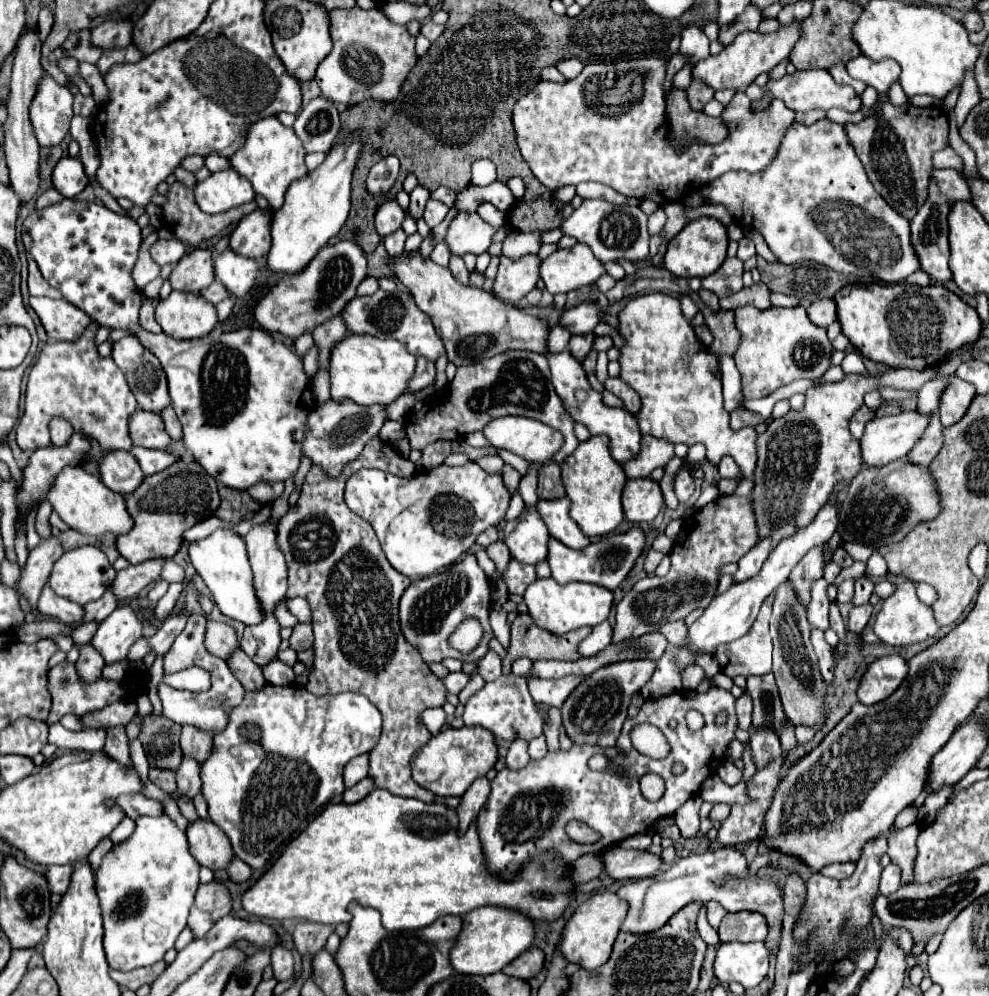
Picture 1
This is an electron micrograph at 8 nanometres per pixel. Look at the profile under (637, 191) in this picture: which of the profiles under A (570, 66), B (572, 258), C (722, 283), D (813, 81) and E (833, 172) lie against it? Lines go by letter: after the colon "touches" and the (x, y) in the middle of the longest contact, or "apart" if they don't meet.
A: touches (578, 73)
B: apart
C: apart
D: touches (784, 104)
E: touches (749, 170)

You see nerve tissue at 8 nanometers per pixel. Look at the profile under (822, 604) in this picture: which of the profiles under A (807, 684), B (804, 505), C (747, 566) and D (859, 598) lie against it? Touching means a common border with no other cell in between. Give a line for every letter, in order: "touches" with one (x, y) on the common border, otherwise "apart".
A: touches (807, 618)
B: apart
C: apart
D: apart

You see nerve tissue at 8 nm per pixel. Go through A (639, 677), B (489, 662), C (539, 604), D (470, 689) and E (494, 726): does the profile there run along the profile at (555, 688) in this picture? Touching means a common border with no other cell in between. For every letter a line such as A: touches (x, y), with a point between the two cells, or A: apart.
A: touches (571, 692)
B: apart
C: apart
D: apart
E: touches (530, 694)

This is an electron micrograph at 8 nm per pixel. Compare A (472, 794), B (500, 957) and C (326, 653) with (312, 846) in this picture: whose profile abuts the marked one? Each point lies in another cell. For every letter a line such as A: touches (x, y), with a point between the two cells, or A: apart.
A: touches (458, 823)
B: touches (503, 908)
C: touches (405, 796)

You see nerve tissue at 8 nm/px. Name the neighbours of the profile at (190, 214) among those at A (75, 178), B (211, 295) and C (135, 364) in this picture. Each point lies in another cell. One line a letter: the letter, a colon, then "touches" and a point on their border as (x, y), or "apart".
A: apart
B: apart
C: apart

